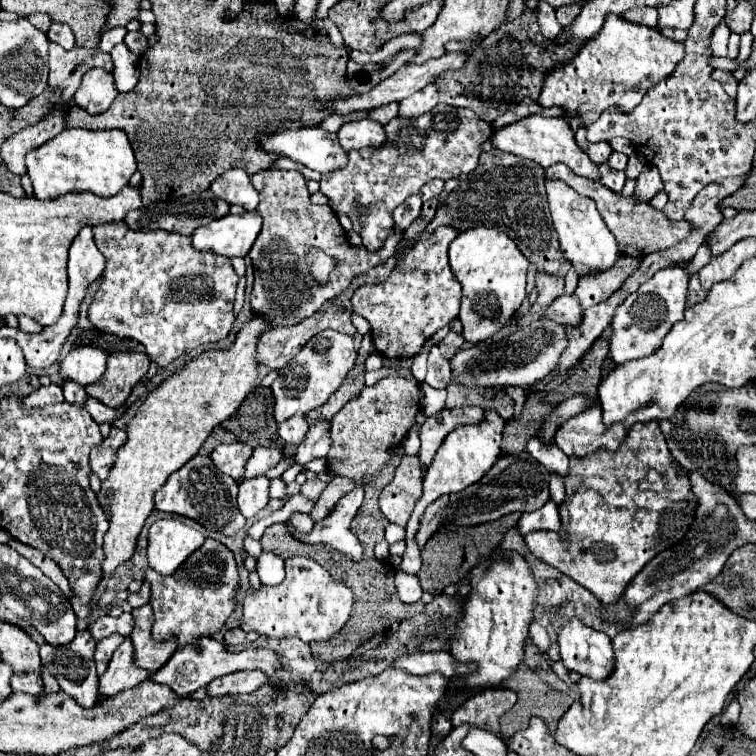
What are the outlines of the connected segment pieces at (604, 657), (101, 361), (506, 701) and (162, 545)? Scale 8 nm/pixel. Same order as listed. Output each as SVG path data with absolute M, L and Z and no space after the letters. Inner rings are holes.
M581 619L567 621L557 635L561 663L569 671L589 675L591 679L605 679L613 671L611 637L587 627Z
M81 345L69 351L69 355L61 361L59 375L63 379L73 379L81 385L95 383L105 373L109 353L105 349L93 345Z
M489 689L481 691L473 697L469 697L451 717L453 727L459 727L461 723L477 725L483 729L489 729L493 733L499 731L499 719L505 711L509 711L517 702L517 694L511 689Z
M157 519L149 527L149 567L161 575L171 575L193 551L203 545L203 541L203 533L179 519Z

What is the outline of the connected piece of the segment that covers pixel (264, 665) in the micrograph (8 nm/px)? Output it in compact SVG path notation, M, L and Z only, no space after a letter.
M201 639L201 643L195 643L193 647L185 647L185 651L175 651L173 657L169 659L169 663L161 671L157 671L157 675L151 675L151 679L157 683L163 683L163 685L169 685L179 695L187 695L187 693L193 693L199 687L207 685L215 677L235 673L235 671L259 669L269 679L275 679L281 667L283 667L281 655L271 649L243 649L239 653L229 653L229 651L225 651L225 647L219 641Z

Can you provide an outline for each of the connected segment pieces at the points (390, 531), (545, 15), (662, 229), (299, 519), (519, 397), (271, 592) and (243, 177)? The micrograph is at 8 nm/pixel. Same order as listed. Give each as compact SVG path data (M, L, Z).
M389 523L387 525L387 531L385 531L385 541L389 545L393 545L397 541L405 541L405 527L397 527L397 525Z
M539 1L537 9L539 9L539 27L541 27L541 31L545 31L545 35L549 35L549 39L557 37L561 33L561 25L555 19L555 9L545 1Z
M561 163L545 169L545 177L565 181L579 195L591 197L597 203L597 209L599 209L605 225L615 235L619 251L623 255L637 255L639 257L639 255L649 255L649 253L655 253L655 251L665 251L669 247L679 245L681 241L691 237L693 231L695 231L695 225L689 223L687 219L671 221L663 211L653 209L653 205L649 201L639 201L635 195L621 195L621 193L611 191L609 187L605 187L605 185L593 181L593 179L583 179L581 175L575 175L573 171L569 171L569 167L565 167Z
M293 513L291 517L289 517L289 521L287 521L295 531L299 531L299 533L311 533L311 529L313 529L313 519L307 515L307 513Z
M507 386L501 388L516 402L514 417L519 417L519 415L521 415L521 411L523 410L523 405L526 399L525 390L519 386Z
M291 557L285 559L285 579L281 585L277 587L261 587L259 591L251 591L245 595L243 601L243 619L241 619L241 629L243 631L257 631L259 635L265 637L275 637L275 639L283 639L283 637L297 637L305 643L311 641L329 641L331 635L335 635L345 621L349 619L351 607L353 607L353 593L349 587L345 587L343 583L335 581L319 563L315 563L309 557Z
M229 169L223 175L219 175L211 183L211 191L229 205L241 205L247 211L255 211L259 203L259 193L251 185L249 175L241 169Z

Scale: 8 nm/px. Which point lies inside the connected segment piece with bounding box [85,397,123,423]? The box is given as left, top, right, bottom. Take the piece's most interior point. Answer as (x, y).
(101, 414)

